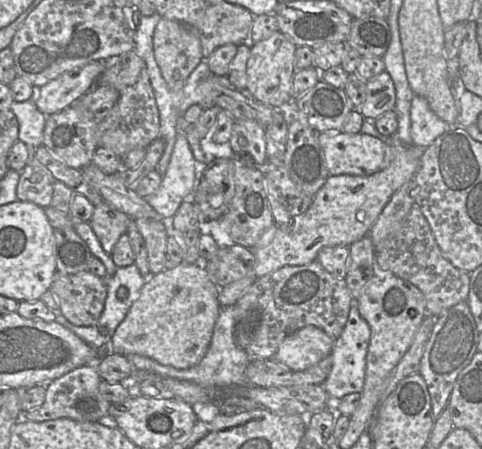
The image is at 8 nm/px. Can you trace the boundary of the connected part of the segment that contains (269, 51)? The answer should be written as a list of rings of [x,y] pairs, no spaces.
[[[280,31],[268,39],[251,43],[245,91],[258,102],[273,107],[289,108],[294,101],[291,96],[291,86],[293,75],[297,71],[295,68],[297,46]]]

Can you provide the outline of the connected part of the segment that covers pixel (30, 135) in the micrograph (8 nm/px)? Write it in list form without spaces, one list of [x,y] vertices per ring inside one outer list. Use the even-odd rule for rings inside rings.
[[[33,99],[23,102],[13,101],[10,108],[18,121],[18,140],[30,149],[43,145],[46,115],[36,106]]]

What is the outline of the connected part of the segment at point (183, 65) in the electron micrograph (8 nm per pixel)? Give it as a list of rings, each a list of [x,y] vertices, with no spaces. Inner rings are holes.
[[[161,18],[153,34],[157,65],[168,87],[180,90],[203,60],[200,35],[194,27]]]

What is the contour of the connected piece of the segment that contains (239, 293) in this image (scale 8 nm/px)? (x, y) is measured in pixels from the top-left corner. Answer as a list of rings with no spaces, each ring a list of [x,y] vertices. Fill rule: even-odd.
[[[397,139],[390,140],[392,159],[383,170],[367,176],[329,175],[324,185],[314,195],[309,208],[295,216],[291,225],[273,224],[250,248],[256,263],[254,269],[244,278],[219,287],[218,300],[221,307],[233,306],[259,278],[287,265],[305,265],[316,260],[319,250],[326,246],[350,246],[365,235],[393,196],[405,183],[414,181],[420,159],[425,148],[404,145]]]

